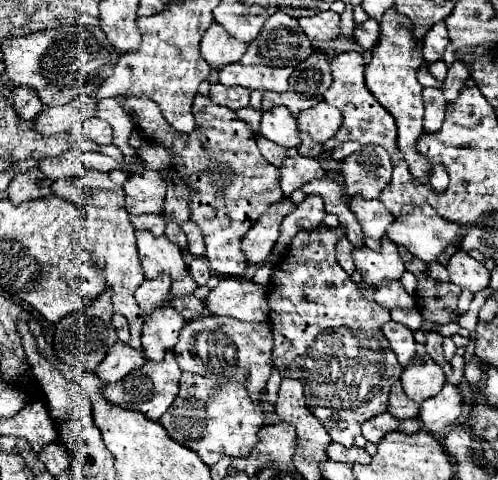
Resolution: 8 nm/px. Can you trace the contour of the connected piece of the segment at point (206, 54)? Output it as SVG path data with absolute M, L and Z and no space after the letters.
M212 23L202 39L202 57L210 67L222 69L236 63L244 55L246 47L246 43L234 39L222 25Z

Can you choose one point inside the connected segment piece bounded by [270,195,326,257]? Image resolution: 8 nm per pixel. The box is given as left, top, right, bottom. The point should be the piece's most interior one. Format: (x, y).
(308, 215)

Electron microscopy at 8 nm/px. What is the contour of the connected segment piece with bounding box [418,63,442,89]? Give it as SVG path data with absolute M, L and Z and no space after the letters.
M422 63L422 65L420 65L420 69L418 69L418 83L420 83L422 87L438 87L438 89L442 89L442 83L436 81L436 79L428 73L428 63Z

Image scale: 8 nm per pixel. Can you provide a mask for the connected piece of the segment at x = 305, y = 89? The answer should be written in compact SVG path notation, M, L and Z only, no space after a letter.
M314 51L304 63L300 63L300 67L296 67L296 73L290 75L290 87L286 93L264 93L262 109L266 111L270 107L284 105L292 115L298 117L300 111L306 111L322 101L324 91L332 85L330 77L328 57Z

